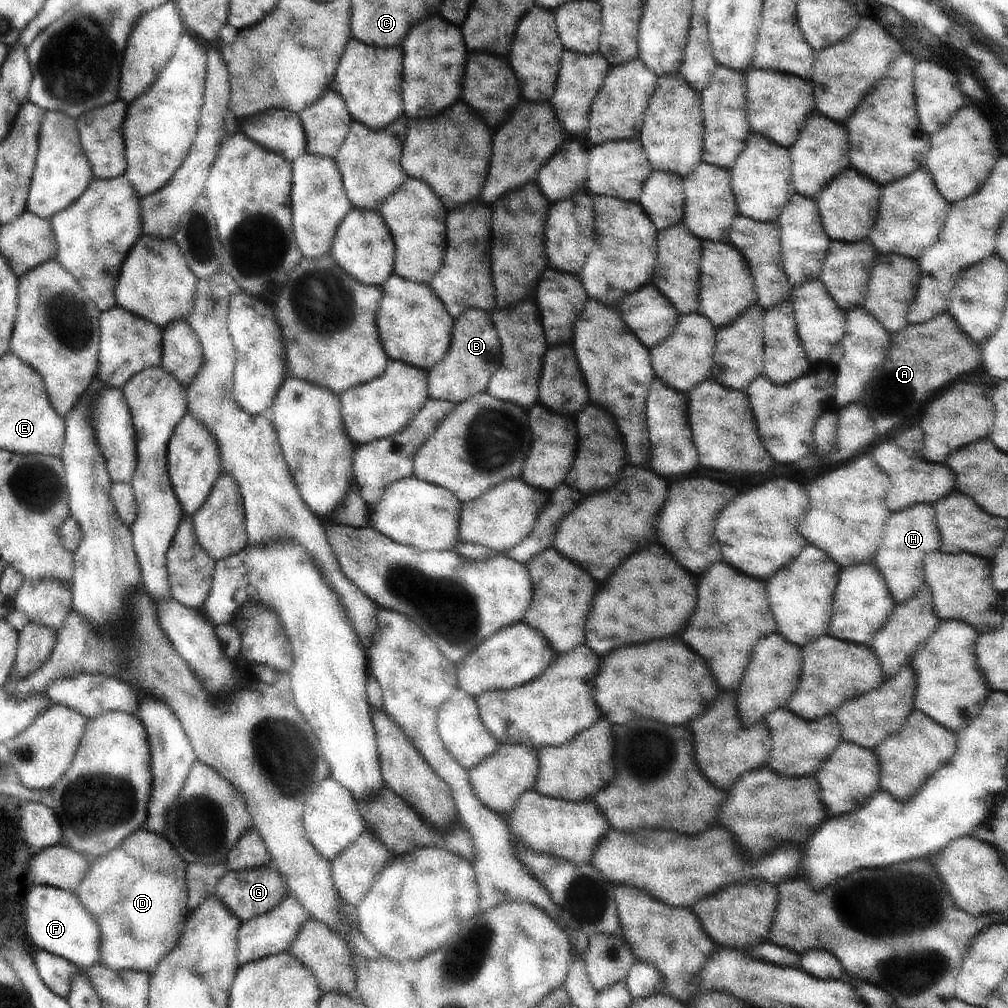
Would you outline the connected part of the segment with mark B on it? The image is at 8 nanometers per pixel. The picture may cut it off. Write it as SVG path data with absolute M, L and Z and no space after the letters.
M478 308L465 310L458 317L458 330L454 330L454 350L450 358L434 366L429 374L431 399L442 399L455 404L490 390L493 376L502 368L502 344L491 310Z

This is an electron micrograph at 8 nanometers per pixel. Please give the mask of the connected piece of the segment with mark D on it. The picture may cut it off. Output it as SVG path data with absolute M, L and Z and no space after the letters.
M147 828L126 840L124 846L93 861L92 870L78 890L81 901L96 916L104 934L102 964L117 971L146 971L152 973L162 958L180 942L184 920L188 916L186 861L172 850L172 844Z

